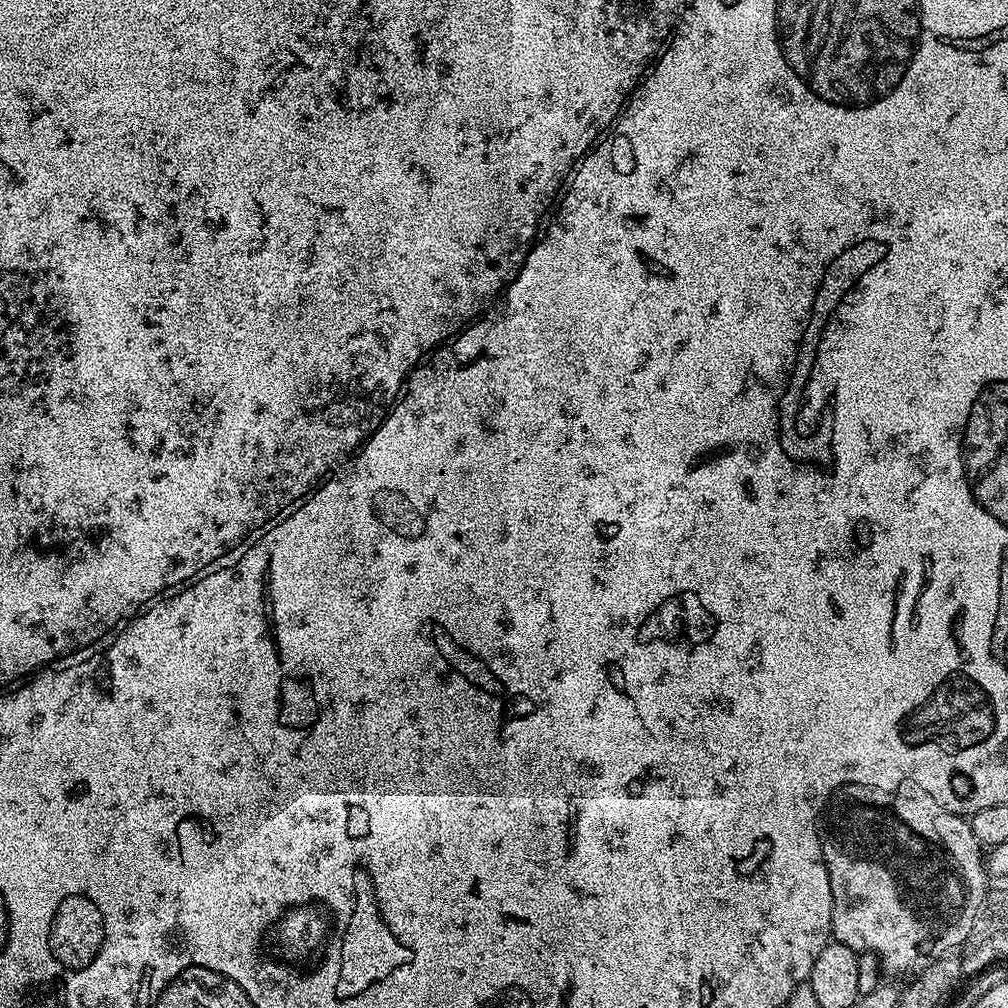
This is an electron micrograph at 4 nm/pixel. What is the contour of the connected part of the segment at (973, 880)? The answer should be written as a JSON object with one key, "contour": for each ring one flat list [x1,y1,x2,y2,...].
{"contour":[[846,784,836,789,828,797,818,821,818,851,824,859,824,868,830,878,830,894,832,895,832,936,838,943,845,944,857,954,871,953,879,961,879,971,885,977,896,976,899,972,915,974,930,966,933,960,959,949,966,942,974,916,982,905,984,896,990,889,990,877,986,867,986,856,978,838,974,838,969,821,959,812,948,812,944,808,920,800,895,800,897,797,890,792,881,792,874,788,863,788,860,784]]}

